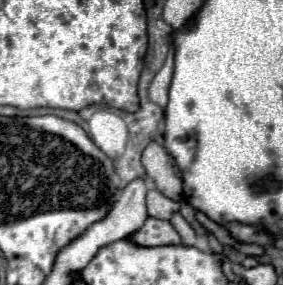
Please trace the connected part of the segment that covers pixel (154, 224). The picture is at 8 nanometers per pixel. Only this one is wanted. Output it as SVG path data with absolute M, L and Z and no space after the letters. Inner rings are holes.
M150 216L144 222L144 226L132 234L132 242L136 246L144 246L144 248L178 246L180 236L178 236L178 232L172 228L172 224L168 220L160 220L160 218Z

